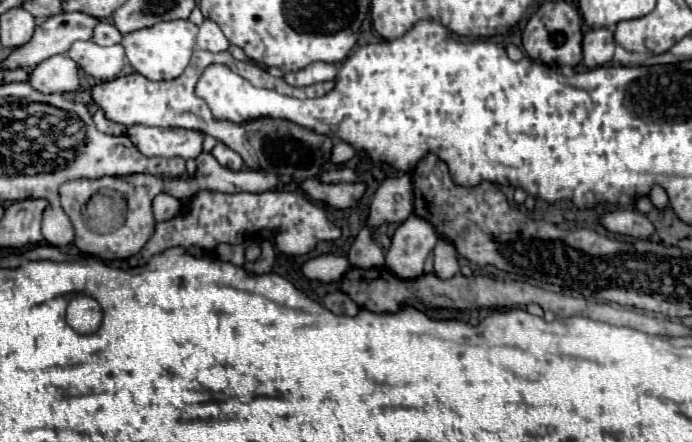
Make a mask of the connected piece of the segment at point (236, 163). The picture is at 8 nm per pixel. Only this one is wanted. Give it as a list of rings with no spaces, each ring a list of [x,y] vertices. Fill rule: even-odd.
[[[217,143],[211,153],[213,153],[213,157],[215,157],[223,167],[227,167],[227,169],[231,169],[231,171],[241,171],[241,169],[243,169],[243,159],[241,159],[241,155],[237,155],[233,149],[225,147],[223,143]]]

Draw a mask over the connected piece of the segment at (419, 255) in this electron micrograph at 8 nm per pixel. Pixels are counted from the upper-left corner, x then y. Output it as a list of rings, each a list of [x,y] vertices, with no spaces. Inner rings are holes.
[[[411,215],[393,235],[387,251],[389,271],[393,271],[399,279],[417,279],[417,275],[423,275],[425,257],[433,251],[437,241],[439,235],[427,221]]]

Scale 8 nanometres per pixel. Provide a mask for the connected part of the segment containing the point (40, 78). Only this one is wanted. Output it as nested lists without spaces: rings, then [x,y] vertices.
[[[53,55],[29,71],[27,83],[39,93],[63,93],[79,89],[77,63],[67,55]]]

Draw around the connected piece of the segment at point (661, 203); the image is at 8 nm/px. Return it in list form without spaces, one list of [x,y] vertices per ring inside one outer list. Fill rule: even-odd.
[[[653,185],[653,189],[649,191],[649,199],[653,201],[655,207],[665,207],[667,201],[669,201],[667,193],[665,193],[665,189],[661,185]]]

